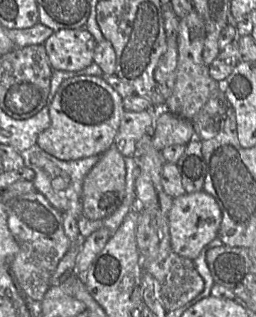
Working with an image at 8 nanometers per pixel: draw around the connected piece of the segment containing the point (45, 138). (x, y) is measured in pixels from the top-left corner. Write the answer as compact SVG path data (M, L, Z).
M103 77L66 79L49 105L50 125L38 135L36 145L64 161L101 155L113 145L124 112L123 98Z

